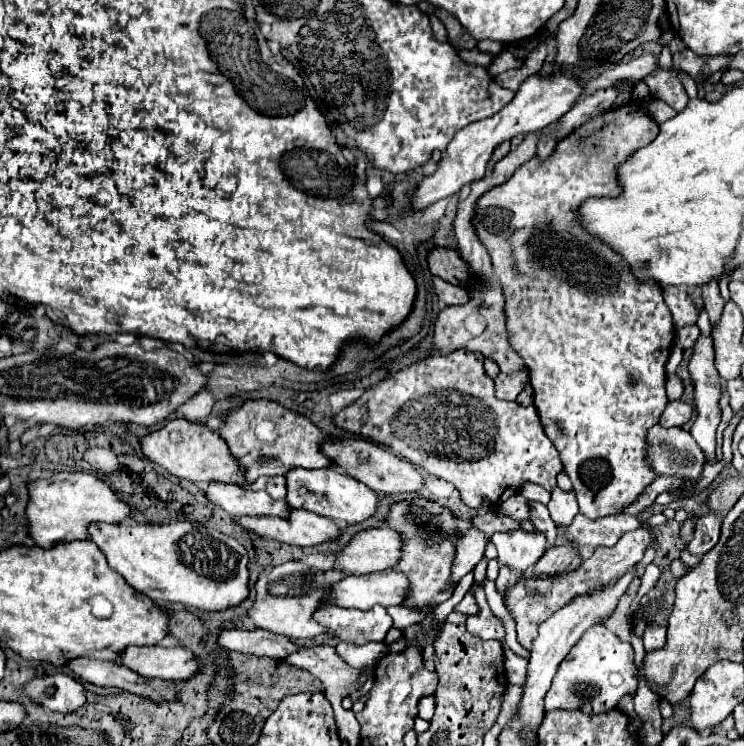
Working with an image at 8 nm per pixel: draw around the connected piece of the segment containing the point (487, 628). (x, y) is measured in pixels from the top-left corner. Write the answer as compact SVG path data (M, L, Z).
M473 584L471 586L471 592L475 596L475 604L477 604L477 614L469 614L467 616L467 630L481 638L481 640L491 640L491 638L497 638L503 642L505 638L505 630L499 622L499 618L493 616L491 608L487 606L487 600L485 600L485 592L483 592L483 586L481 584Z

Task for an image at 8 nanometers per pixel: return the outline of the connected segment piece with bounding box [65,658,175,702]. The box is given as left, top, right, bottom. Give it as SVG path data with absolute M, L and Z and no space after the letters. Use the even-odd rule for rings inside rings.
M75 658L65 664L75 676L97 684L97 686L115 686L121 690L129 690L133 694L151 698L153 702L173 700L175 698L175 684L169 684L161 690L149 688L145 682L139 680L139 674L127 670L125 666L119 666L115 662L105 660L89 660L89 658Z

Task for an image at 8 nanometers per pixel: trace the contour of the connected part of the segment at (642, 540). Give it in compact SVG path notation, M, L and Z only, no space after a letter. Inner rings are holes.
M637 528L631 532L625 532L615 546L597 546L595 552L577 568L563 574L551 574L551 576L521 576L513 586L507 588L503 600L507 610L517 620L517 638L525 648L531 648L533 640L537 638L537 628L541 622L545 622L553 612L557 612L563 604L567 604L573 596L591 592L599 586L611 584L619 574L625 574L635 562L639 562L647 550L647 546L653 544L653 532L649 528Z

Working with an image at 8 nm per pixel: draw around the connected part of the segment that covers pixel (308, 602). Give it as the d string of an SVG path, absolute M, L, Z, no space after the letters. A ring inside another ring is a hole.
M285 562L279 566L273 566L273 570L267 576L259 576L257 580L257 596L247 612L247 616L253 620L255 628L263 628L275 634L283 634L289 638L313 638L323 634L323 628L317 626L317 622L311 618L311 614L319 608L319 602L323 600L325 588L335 580L331 574L311 568L303 562Z

